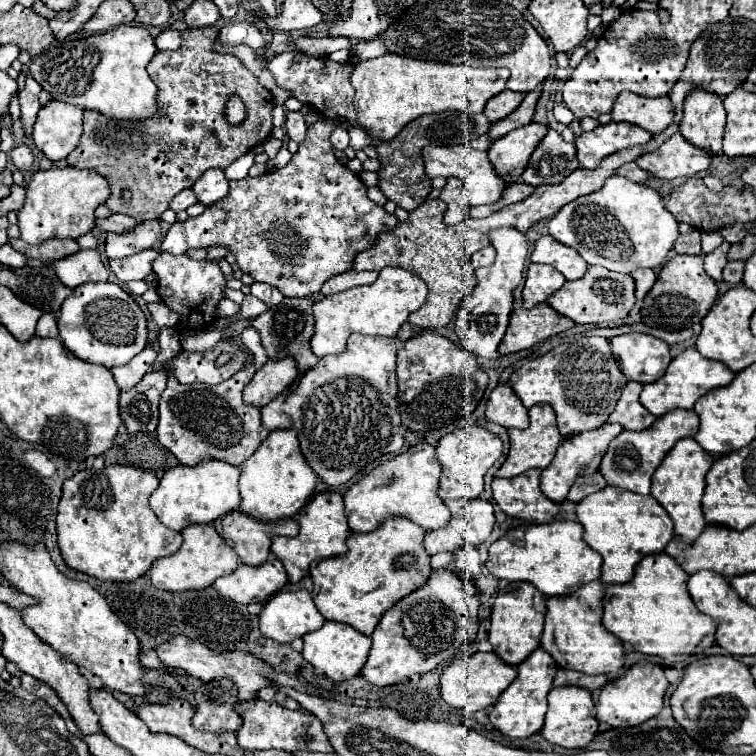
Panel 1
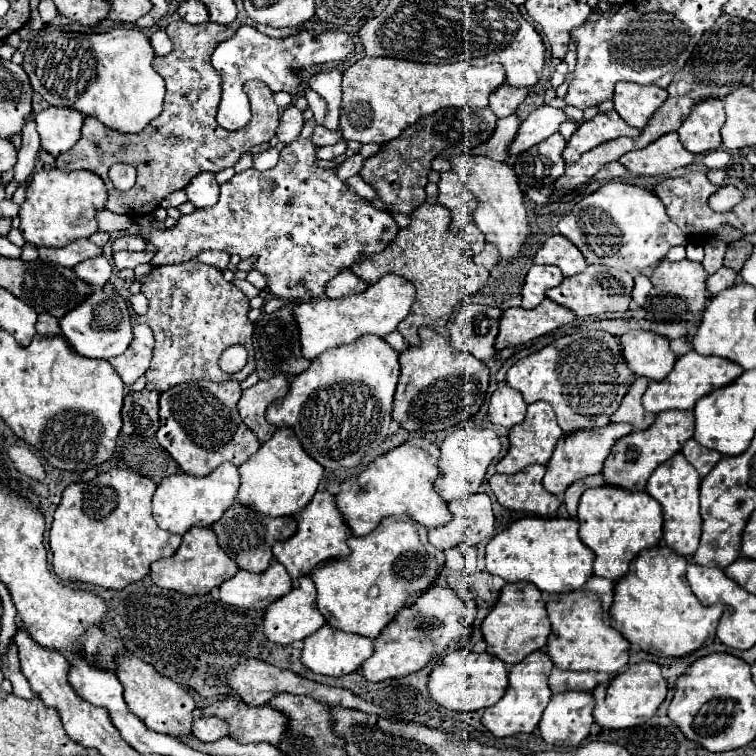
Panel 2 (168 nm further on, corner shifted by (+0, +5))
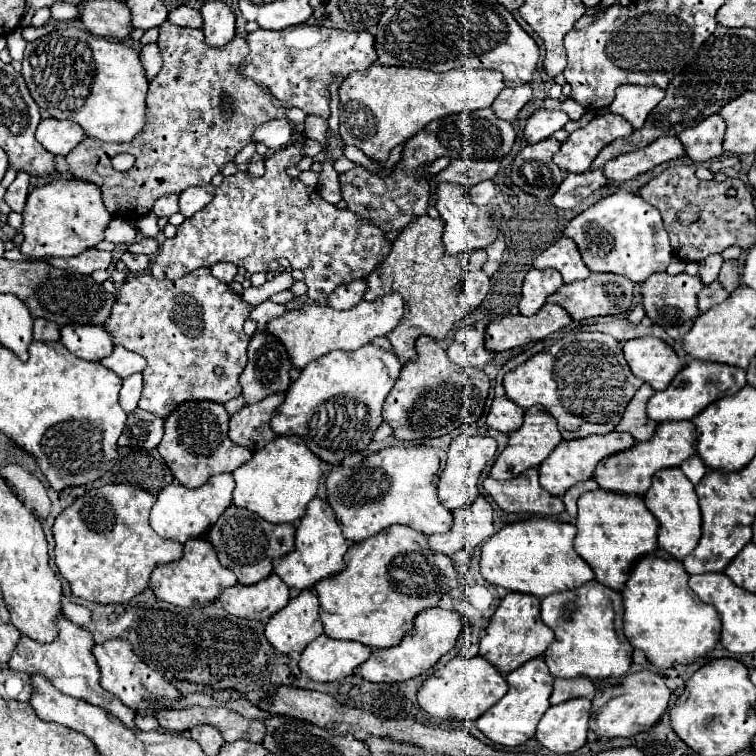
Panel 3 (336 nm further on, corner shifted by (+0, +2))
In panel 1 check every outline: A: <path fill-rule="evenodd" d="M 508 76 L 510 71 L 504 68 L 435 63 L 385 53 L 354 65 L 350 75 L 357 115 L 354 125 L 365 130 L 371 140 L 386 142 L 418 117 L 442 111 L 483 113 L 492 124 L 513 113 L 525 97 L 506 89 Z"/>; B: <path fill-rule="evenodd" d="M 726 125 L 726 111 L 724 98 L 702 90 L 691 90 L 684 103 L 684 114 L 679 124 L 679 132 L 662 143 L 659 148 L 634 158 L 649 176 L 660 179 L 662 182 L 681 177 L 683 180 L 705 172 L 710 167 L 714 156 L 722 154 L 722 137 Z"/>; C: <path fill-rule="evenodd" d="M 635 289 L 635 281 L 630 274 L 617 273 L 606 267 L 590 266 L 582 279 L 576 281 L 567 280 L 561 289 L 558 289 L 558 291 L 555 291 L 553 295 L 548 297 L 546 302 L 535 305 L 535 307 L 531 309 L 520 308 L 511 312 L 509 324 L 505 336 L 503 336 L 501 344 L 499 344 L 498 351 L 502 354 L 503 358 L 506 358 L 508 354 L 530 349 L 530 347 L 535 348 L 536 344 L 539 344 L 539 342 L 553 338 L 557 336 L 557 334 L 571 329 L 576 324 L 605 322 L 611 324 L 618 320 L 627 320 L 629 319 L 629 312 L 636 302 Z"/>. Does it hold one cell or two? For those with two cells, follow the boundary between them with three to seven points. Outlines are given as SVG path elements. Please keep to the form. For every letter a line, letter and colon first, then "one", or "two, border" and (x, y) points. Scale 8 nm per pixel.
A: two, border (505, 89), (496, 93), (484, 105), (482, 112)
B: two, border (677, 132), (689, 142), (713, 156)
C: two, border (546, 301), (558, 312), (570, 318), (575, 324)

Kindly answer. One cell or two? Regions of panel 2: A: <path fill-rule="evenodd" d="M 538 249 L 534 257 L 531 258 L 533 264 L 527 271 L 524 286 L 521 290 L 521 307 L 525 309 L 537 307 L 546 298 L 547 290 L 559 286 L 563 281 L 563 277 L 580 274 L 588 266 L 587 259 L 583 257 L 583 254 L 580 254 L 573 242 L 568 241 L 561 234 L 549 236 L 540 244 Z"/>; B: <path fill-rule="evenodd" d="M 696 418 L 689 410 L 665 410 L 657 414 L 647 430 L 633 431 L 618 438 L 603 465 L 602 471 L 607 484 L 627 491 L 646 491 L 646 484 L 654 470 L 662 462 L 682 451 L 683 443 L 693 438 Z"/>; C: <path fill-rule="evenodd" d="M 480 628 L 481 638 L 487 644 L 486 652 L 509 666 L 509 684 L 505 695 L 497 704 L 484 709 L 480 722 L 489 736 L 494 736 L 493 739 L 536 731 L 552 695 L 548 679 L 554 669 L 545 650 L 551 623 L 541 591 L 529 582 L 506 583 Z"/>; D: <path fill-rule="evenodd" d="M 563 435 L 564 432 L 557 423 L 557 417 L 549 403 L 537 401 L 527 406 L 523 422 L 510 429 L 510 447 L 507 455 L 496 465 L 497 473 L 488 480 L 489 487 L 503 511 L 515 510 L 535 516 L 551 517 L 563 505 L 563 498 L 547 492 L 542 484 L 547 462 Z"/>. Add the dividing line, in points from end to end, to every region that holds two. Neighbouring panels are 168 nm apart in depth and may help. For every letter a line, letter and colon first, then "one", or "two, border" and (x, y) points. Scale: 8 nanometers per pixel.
A: two, border (533, 264), (555, 265), (564, 276)
B: one
C: two, border (544, 649), (537, 649), (529, 653), (522, 660), (509, 666)
D: two, border (545, 465), (530, 463), (514, 473), (497, 473)

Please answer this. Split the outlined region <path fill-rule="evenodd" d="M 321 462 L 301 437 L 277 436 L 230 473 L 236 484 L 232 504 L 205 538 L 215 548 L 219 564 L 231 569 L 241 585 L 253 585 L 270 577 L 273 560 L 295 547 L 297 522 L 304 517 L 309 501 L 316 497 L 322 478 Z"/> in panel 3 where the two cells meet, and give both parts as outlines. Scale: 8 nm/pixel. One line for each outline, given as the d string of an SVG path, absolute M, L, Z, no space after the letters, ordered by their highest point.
M277 436L230 473L236 484L232 504L274 524L297 524L304 517L309 501L316 497L322 478L321 462L301 437Z
M231 504L210 527L205 538L215 548L219 564L231 569L241 585L249 586L270 577L274 572L273 560L291 553L295 547L296 526L291 523L271 523L248 509Z

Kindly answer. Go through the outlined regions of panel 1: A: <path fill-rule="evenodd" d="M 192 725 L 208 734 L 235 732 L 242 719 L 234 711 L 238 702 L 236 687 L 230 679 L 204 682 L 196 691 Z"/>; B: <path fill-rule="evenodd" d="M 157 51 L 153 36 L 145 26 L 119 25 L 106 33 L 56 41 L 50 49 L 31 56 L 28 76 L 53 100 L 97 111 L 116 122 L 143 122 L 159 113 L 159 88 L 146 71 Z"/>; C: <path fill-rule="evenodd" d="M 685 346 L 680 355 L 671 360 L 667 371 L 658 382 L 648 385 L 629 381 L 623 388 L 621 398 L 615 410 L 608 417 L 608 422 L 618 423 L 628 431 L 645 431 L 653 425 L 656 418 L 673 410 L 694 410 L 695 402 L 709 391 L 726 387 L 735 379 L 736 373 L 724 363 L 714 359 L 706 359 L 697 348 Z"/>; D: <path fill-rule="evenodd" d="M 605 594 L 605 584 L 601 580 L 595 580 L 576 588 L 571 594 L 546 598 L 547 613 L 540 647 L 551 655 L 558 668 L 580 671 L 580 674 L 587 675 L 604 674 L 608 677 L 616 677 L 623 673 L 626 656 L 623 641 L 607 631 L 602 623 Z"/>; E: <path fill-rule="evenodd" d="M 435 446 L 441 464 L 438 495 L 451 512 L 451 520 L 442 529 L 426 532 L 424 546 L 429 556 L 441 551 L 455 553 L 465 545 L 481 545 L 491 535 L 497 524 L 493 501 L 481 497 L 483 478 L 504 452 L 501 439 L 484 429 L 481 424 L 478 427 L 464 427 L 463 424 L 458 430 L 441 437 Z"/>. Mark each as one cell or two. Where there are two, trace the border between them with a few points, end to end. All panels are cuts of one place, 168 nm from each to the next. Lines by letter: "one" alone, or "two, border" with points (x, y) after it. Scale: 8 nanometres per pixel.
A: one
B: one
C: two, border (643, 386), (639, 394), (639, 401), (655, 418)
D: one
E: two, border (480, 497), (467, 499), (446, 498), (444, 500)

